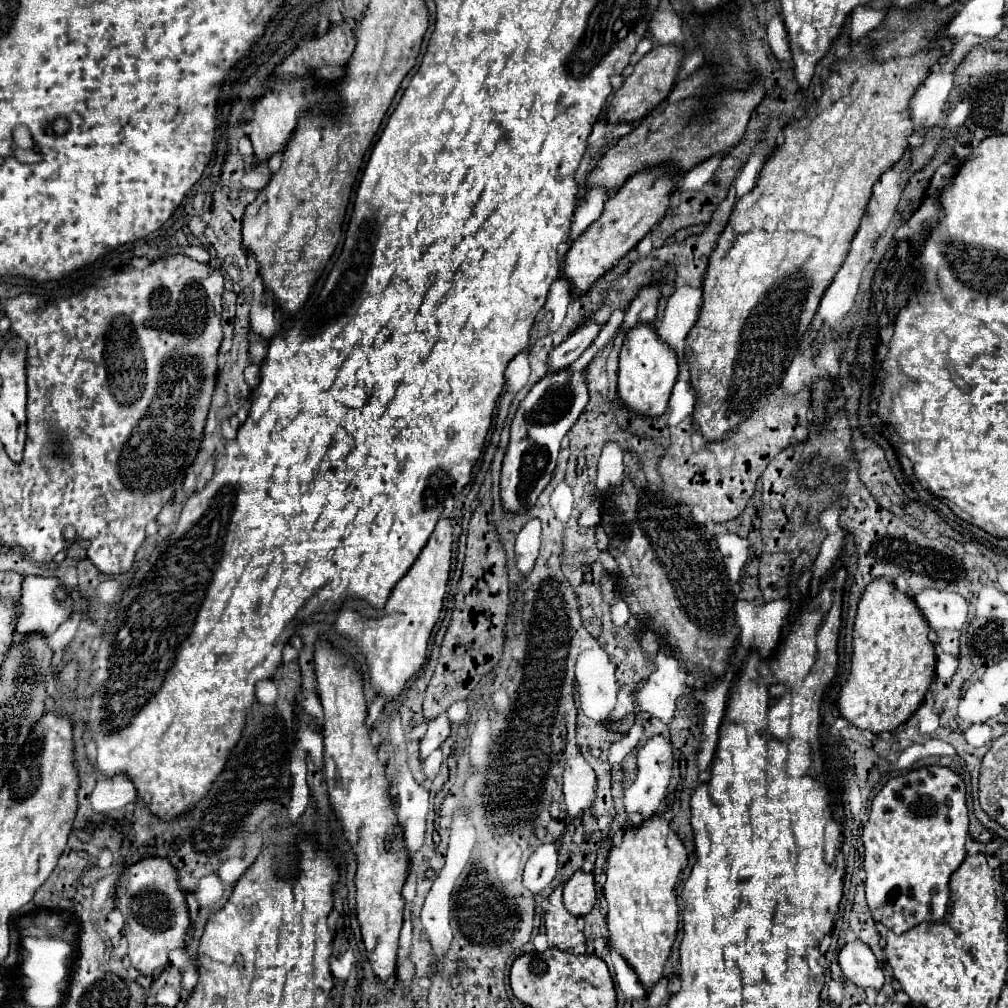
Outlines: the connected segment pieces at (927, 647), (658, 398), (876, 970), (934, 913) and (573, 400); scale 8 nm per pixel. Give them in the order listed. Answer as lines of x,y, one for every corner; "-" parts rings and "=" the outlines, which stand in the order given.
884,578
872,580
866,586
866,590
858,602
858,612
856,612
856,620
854,620
850,676
848,676
846,684
842,686
838,702
836,702
840,716
844,720
848,720
848,724
852,724
860,730
870,730
874,734
892,732
918,710
920,702
924,700
924,696
934,680
934,668
936,668
934,644
930,642
928,632
930,632
930,628
920,618
920,610
916,610
916,604
912,604
906,594
898,592
=
640,322
628,330
622,350
620,350
620,368
618,368
618,396
622,404
642,416
660,416
668,408
672,386
678,378
678,358
676,352
660,340
652,324
=
848,942
840,954
838,954
838,964
848,980
852,980
860,988
874,988
880,990
884,984
884,974
876,962
876,956
872,950
860,942
=
924,766
912,772
906,772
902,776
890,778
886,782
886,786
876,794
876,798
872,800
872,810
870,810
870,818
862,828
862,842
864,842
864,870
866,870
866,880
864,880
864,890
866,890
866,902
870,908
870,914
876,922
882,922
886,928
890,928
896,934
904,934
910,928
918,926
920,922
930,922
930,920
942,920
946,916
948,910
948,900
950,900
950,888
948,888
948,880
952,876
952,872
962,864
962,860
966,858
966,844
968,838
968,808
966,808
966,786
962,782
962,778
952,772
950,768
942,768
942,766
=
570,370
546,374
520,402
510,426
510,444
504,454
500,472
500,498
504,512
524,514
536,504
540,492
548,486
552,478
560,452
560,440
578,420
586,404
588,388
584,382
584,370
576,374
572,374

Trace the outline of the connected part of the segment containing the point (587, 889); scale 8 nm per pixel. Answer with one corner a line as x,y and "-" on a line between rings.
578,870
564,886
564,906
574,916
584,916
596,902
594,874

